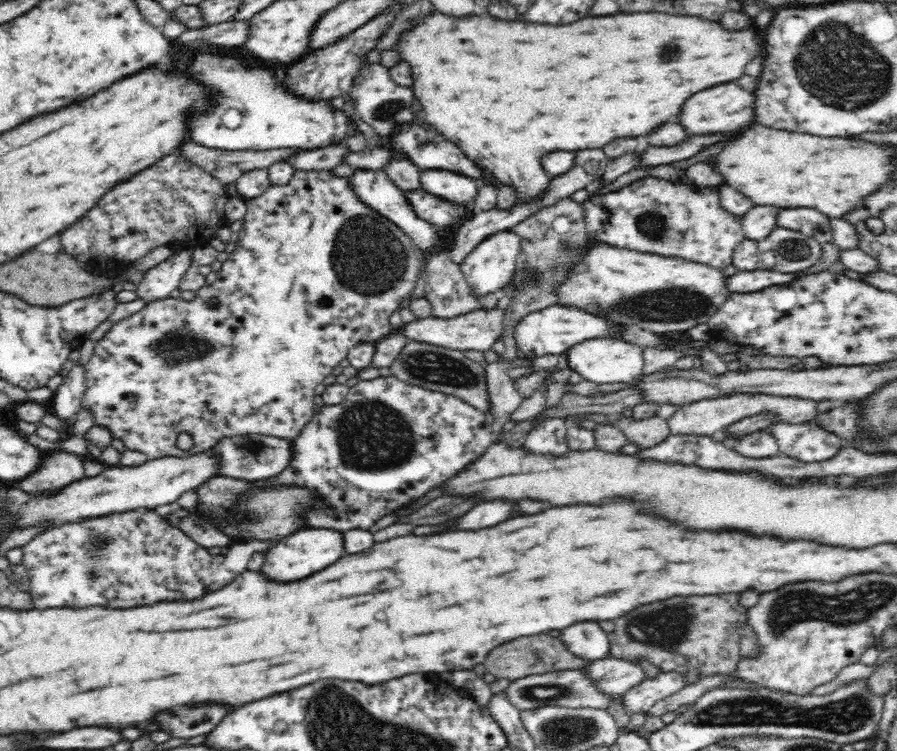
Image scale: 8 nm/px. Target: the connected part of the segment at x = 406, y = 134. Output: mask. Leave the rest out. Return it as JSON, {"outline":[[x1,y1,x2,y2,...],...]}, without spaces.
{"outline":[[402,126,402,130,398,130,396,134,386,137,386,144,409,159,420,170,439,169,448,170,449,172,464,174,470,178,482,178,482,170,468,160,460,148,452,142,448,142,441,133,434,130,432,126]]}

